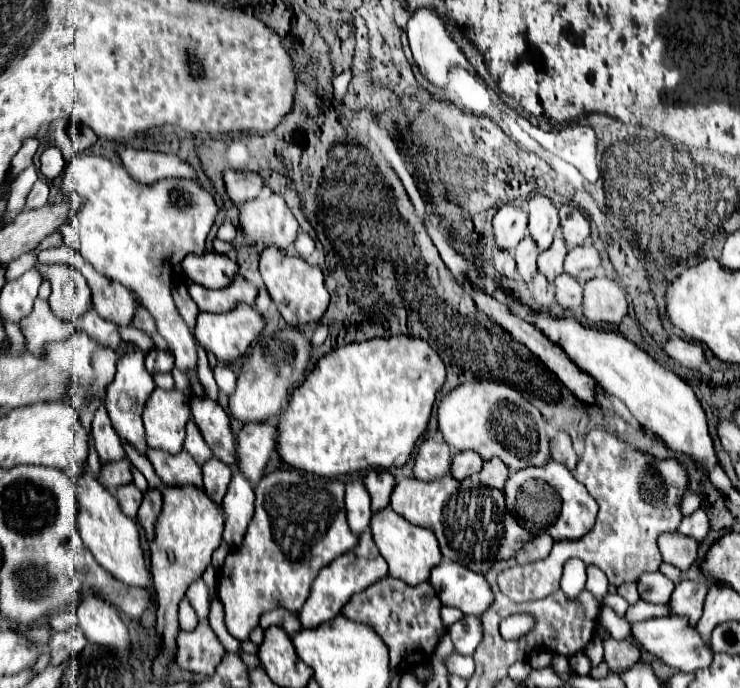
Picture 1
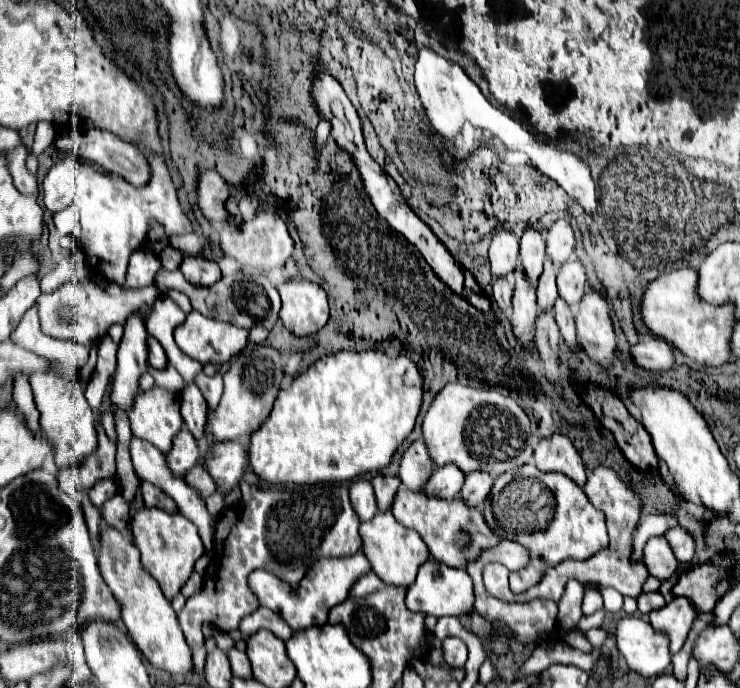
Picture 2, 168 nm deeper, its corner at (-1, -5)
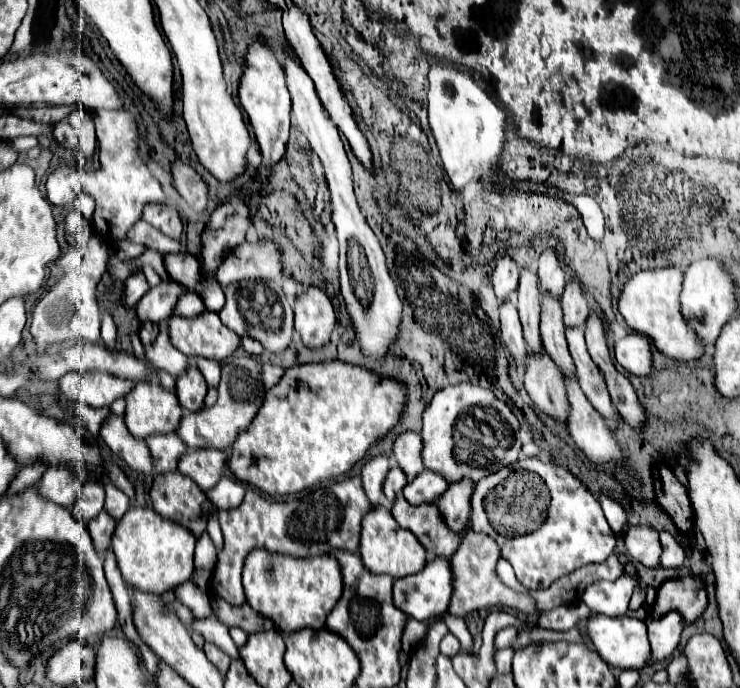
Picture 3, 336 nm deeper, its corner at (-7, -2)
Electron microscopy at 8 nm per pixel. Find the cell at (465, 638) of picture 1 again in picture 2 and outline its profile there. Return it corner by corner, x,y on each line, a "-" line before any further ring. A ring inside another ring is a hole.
445,638
441,650
443,650
443,660
449,666
459,666
461,668
465,664
465,660
467,660
467,648
457,638

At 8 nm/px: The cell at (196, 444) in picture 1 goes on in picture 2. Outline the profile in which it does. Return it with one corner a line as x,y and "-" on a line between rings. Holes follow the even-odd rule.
187,428
181,430
173,438
173,446
165,454
165,458
167,458
167,466
173,472
173,476
185,474
189,468
193,468
198,463
199,450
197,450
197,444
195,444
193,434

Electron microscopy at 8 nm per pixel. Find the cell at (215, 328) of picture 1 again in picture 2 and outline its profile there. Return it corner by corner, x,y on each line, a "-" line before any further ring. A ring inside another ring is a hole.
191,310
185,322
175,328
175,342
201,364
223,364
245,348
247,334
243,328
233,328
233,324
217,322

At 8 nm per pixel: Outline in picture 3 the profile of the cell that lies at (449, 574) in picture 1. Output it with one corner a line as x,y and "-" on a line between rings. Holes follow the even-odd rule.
431,557
423,571
403,577
403,579
397,579
393,585
395,605
417,621
425,621
429,617
443,615
449,609
451,593
453,593
453,573
451,573
449,561
443,557

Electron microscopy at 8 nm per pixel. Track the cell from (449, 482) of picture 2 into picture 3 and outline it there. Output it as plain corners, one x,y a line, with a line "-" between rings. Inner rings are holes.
427,469
427,471
419,473
419,477
409,481
405,485
403,493
405,493
407,501
411,501
411,505
421,505
423,501
435,503
447,489
449,489
447,481
443,481
443,477
439,477
439,473
431,473

